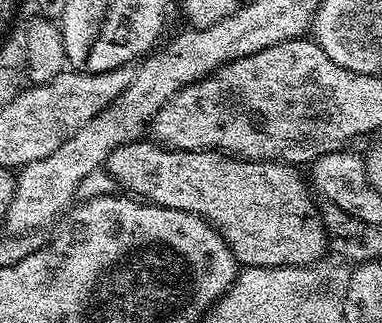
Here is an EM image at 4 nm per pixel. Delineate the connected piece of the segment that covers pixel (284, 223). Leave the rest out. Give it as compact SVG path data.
M140 139L125 143L108 154L105 172L118 188L119 185L123 188L120 190L144 202L189 211L208 221L225 239L240 266L310 267L322 258L319 256L323 252L328 252L327 232L323 229L319 205L311 198L308 182L305 177L303 182L299 174L302 172L294 165L284 165L282 161L247 161L244 157L220 153L218 149L169 149L154 140Z

